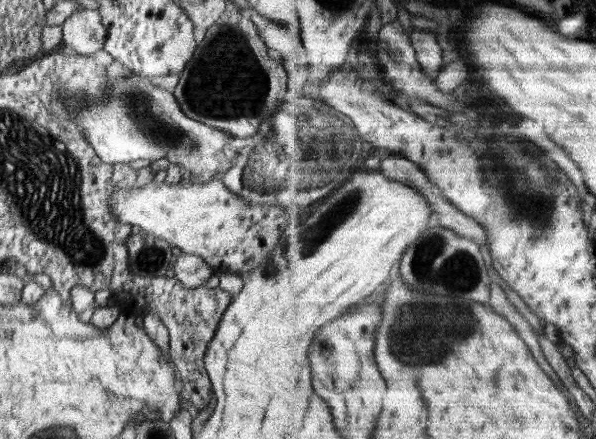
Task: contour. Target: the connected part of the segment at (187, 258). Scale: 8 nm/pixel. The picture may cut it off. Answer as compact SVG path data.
M182 253L174 264L174 276L186 288L193 289L203 285L208 278L216 274L202 257L195 254Z

